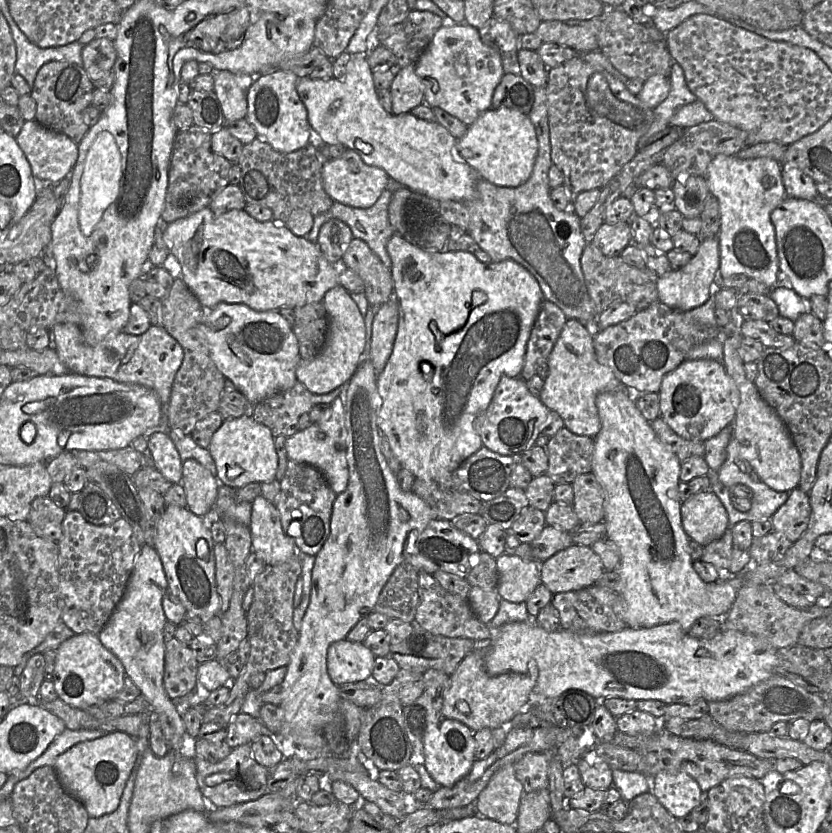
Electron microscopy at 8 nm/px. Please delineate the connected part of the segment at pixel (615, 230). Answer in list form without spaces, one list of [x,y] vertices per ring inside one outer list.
[[[604,223],[596,232],[591,244],[603,255],[608,257],[620,256],[621,252],[632,243],[630,223]]]

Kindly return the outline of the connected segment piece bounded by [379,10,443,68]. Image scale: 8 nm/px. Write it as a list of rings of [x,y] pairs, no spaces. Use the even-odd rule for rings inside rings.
[[[410,10],[403,22],[379,30],[379,42],[395,54],[400,68],[414,66],[441,26],[443,26],[443,19],[435,13]]]

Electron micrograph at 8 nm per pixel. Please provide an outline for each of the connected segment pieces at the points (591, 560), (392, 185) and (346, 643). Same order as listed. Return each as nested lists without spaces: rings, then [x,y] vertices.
[[[576,544],[540,563],[540,569],[542,584],[553,594],[595,585],[606,571],[590,547]]]
[[[389,177],[387,189],[382,192],[373,206],[365,209],[354,208],[334,202],[330,209],[314,217],[313,226],[306,238],[312,243],[317,243],[320,228],[326,222],[331,219],[341,220],[351,228],[354,238],[361,239],[366,242],[370,249],[379,257],[381,262],[391,270],[392,262],[386,247],[389,239],[395,234],[395,231],[389,222],[388,206],[391,200],[392,192],[402,187],[404,186]]]
[[[347,638],[332,643],[327,651],[327,671],[337,685],[371,679],[375,655],[360,642]]]

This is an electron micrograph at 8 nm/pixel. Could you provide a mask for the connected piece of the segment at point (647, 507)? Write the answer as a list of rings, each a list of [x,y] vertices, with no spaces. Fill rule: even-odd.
[[[620,388],[615,391],[601,392],[596,396],[596,406],[600,418],[600,431],[593,439],[594,449],[591,463],[591,472],[595,475],[600,483],[604,493],[604,518],[606,525],[606,537],[611,540],[618,548],[620,554],[620,564],[617,571],[622,579],[622,618],[627,627],[630,628],[649,628],[656,625],[670,622],[679,622],[685,632],[689,632],[693,624],[700,618],[706,616],[725,617],[730,611],[736,600],[738,591],[743,586],[743,575],[734,575],[728,579],[719,579],[716,582],[704,582],[693,568],[692,541],[685,533],[681,519],[682,502],[678,497],[678,484],[680,482],[681,462],[677,456],[664,445],[655,435],[650,422],[647,421],[639,412],[633,401],[633,394],[642,393],[634,392],[629,389]]]

